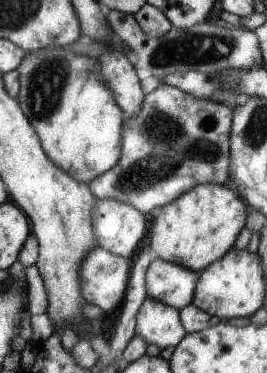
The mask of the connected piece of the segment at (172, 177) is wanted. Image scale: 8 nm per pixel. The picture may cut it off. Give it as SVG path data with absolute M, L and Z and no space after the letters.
M161 82L145 95L140 112L124 119L120 160L111 169L87 182L88 186L97 199L113 199L148 216L195 185L225 185L229 182L231 124L232 110L229 105L194 97L174 85Z

